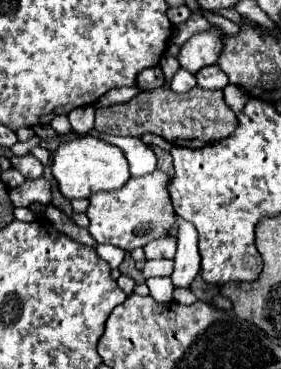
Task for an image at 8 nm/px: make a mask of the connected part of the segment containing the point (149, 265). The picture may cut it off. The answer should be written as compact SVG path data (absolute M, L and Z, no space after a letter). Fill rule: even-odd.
M149 260L145 262L143 276L153 278L153 276L171 276L173 274L173 260Z

